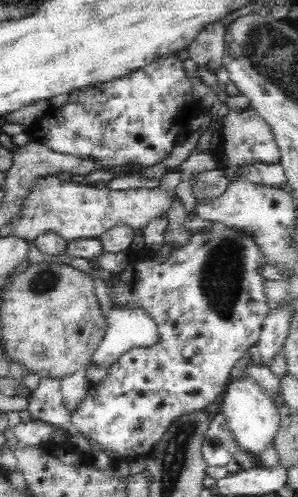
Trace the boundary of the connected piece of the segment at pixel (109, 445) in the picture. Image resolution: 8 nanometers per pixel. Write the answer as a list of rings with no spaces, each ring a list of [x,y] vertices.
[[[214,223],[211,228],[202,229],[193,232],[189,236],[189,240],[185,244],[169,244],[169,256],[165,256],[165,260],[157,260],[157,256],[161,256],[160,251],[150,251],[145,247],[140,250],[128,249],[129,263],[125,264],[125,268],[121,268],[121,272],[113,274],[113,284],[109,286],[109,296],[111,296],[112,309],[139,309],[145,311],[153,323],[157,325],[159,331],[159,340],[150,347],[135,346],[129,348],[119,360],[115,360],[108,368],[108,373],[97,383],[91,386],[86,399],[79,404],[75,410],[71,411],[71,423],[81,433],[84,434],[89,441],[94,441],[101,446],[101,450],[108,450],[117,454],[118,459],[140,459],[146,458],[152,450],[155,442],[163,436],[163,432],[185,412],[195,412],[195,410],[203,410],[207,408],[211,402],[215,402],[215,398],[225,390],[225,384],[229,380],[229,372],[231,368],[239,362],[247,348],[256,344],[259,340],[260,332],[265,318],[267,318],[269,310],[269,300],[265,294],[265,280],[263,280],[263,266],[266,264],[266,258],[261,252],[259,245],[255,242],[253,235],[244,230],[235,230],[232,226],[225,226],[221,223]]]

